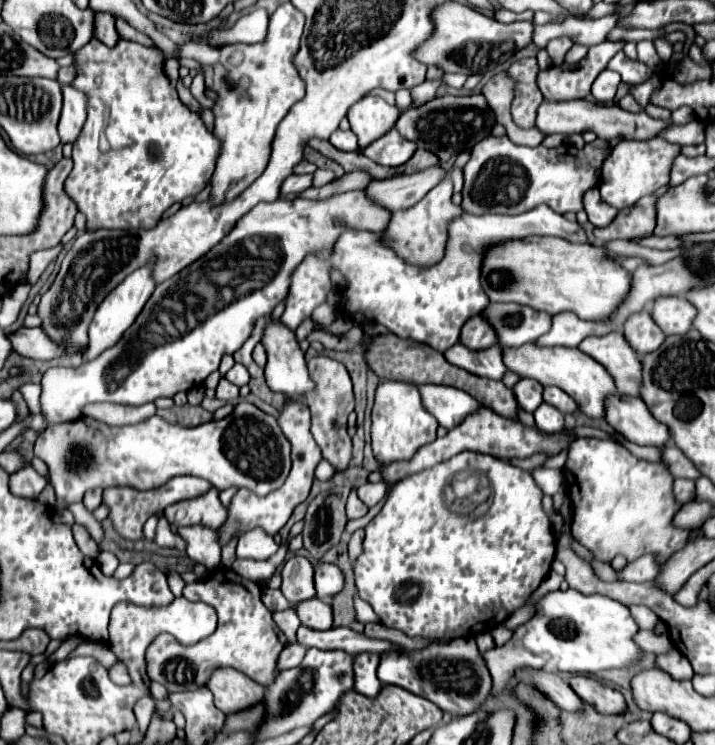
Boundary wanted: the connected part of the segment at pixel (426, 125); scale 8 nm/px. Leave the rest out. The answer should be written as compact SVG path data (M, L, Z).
M468 95L468 97L436 97L430 103L408 109L400 115L396 129L406 137L408 141L414 141L422 149L430 149L440 157L440 161L448 161L452 155L458 155L464 149L470 149L474 143L482 141L482 137L490 135L490 129L494 125L494 115L490 113L486 101L482 95Z

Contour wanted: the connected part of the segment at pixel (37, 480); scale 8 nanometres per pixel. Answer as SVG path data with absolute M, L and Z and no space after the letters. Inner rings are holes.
M24 467L14 475L10 475L10 491L18 497L36 499L44 487L46 487L46 479L38 475L34 467Z

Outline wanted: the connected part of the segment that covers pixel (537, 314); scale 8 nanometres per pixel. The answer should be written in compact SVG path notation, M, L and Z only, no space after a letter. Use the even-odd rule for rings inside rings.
M490 303L484 315L498 333L498 345L506 347L534 343L552 325L552 315L518 303Z

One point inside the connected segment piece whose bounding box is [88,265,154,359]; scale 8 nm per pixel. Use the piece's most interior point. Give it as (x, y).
(119, 310)

